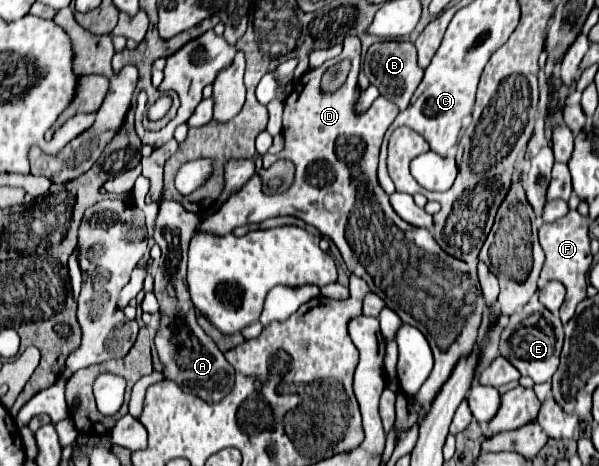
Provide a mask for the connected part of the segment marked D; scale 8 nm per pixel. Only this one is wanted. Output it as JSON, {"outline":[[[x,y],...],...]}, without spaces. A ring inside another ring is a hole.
{"outline":[[[347,35],[345,37],[345,45],[339,57],[335,57],[335,61],[339,59],[351,59],[351,73],[345,81],[345,87],[341,87],[337,93],[331,95],[321,95],[321,93],[301,93],[301,95],[289,95],[285,99],[285,115],[283,115],[283,135],[285,135],[285,149],[279,155],[263,155],[263,167],[271,167],[277,159],[289,159],[295,165],[295,179],[291,183],[291,187],[283,193],[267,193],[263,189],[263,181],[261,177],[251,177],[249,183],[245,183],[241,187],[241,193],[235,193],[233,197],[229,197],[227,205],[221,205],[221,209],[209,217],[201,221],[201,229],[203,231],[211,231],[211,233],[231,233],[231,229],[239,227],[239,225],[247,225],[247,223],[261,223],[269,217],[277,217],[277,215],[295,215],[299,219],[303,219],[305,223],[317,227],[323,235],[331,237],[333,243],[339,247],[347,269],[351,273],[355,273],[357,277],[365,279],[371,285],[371,291],[375,295],[379,295],[389,309],[395,309],[395,313],[401,317],[403,323],[409,323],[417,329],[421,329],[421,333],[425,333],[431,349],[433,349],[433,357],[435,357],[435,367],[431,371],[431,375],[427,377],[427,381],[423,383],[423,387],[417,391],[417,395],[413,395],[413,399],[417,399],[417,405],[421,405],[421,415],[419,421],[425,417],[433,397],[437,397],[441,385],[445,383],[447,377],[451,377],[455,365],[459,363],[461,357],[467,357],[477,341],[477,331],[481,325],[481,289],[479,289],[479,281],[477,281],[477,273],[475,273],[475,285],[473,285],[473,275],[467,263],[449,257],[431,237],[431,233],[427,229],[419,229],[419,227],[409,227],[405,221],[401,221],[397,217],[397,213],[391,209],[389,205],[389,197],[383,193],[383,189],[377,183],[377,159],[379,159],[379,147],[383,141],[385,131],[389,129],[389,125],[395,121],[399,109],[397,105],[393,105],[391,101],[387,101],[385,97],[379,97],[375,103],[363,111],[357,113],[355,105],[359,99],[359,85],[357,85],[357,77],[361,71],[361,43],[359,37],[355,35]],[[339,137],[357,137],[363,143],[363,151],[359,157],[347,159],[353,145],[343,147]],[[317,165],[325,165],[323,169],[315,169]],[[327,195],[341,195],[343,197],[343,209],[347,211],[347,215],[343,215],[343,209],[339,211],[329,211],[325,207],[325,197]]]}

